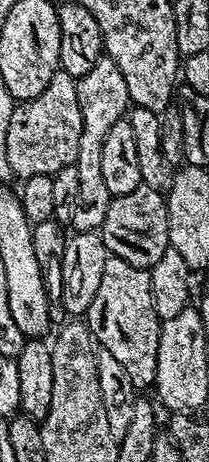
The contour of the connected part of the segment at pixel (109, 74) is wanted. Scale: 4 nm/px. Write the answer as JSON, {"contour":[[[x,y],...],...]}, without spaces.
{"contour":[[[105,54],[96,62],[96,66],[92,66],[92,70],[88,70],[88,74],[77,77],[77,81],[76,98],[80,102],[82,133],[78,157],[72,167],[76,174],[80,174],[80,190],[76,194],[76,206],[72,210],[69,227],[74,232],[96,232],[101,229],[104,218],[108,218],[108,206],[112,199],[102,177],[104,138],[108,138],[108,130],[127,115],[131,102],[120,66],[116,66],[116,62]]]}

